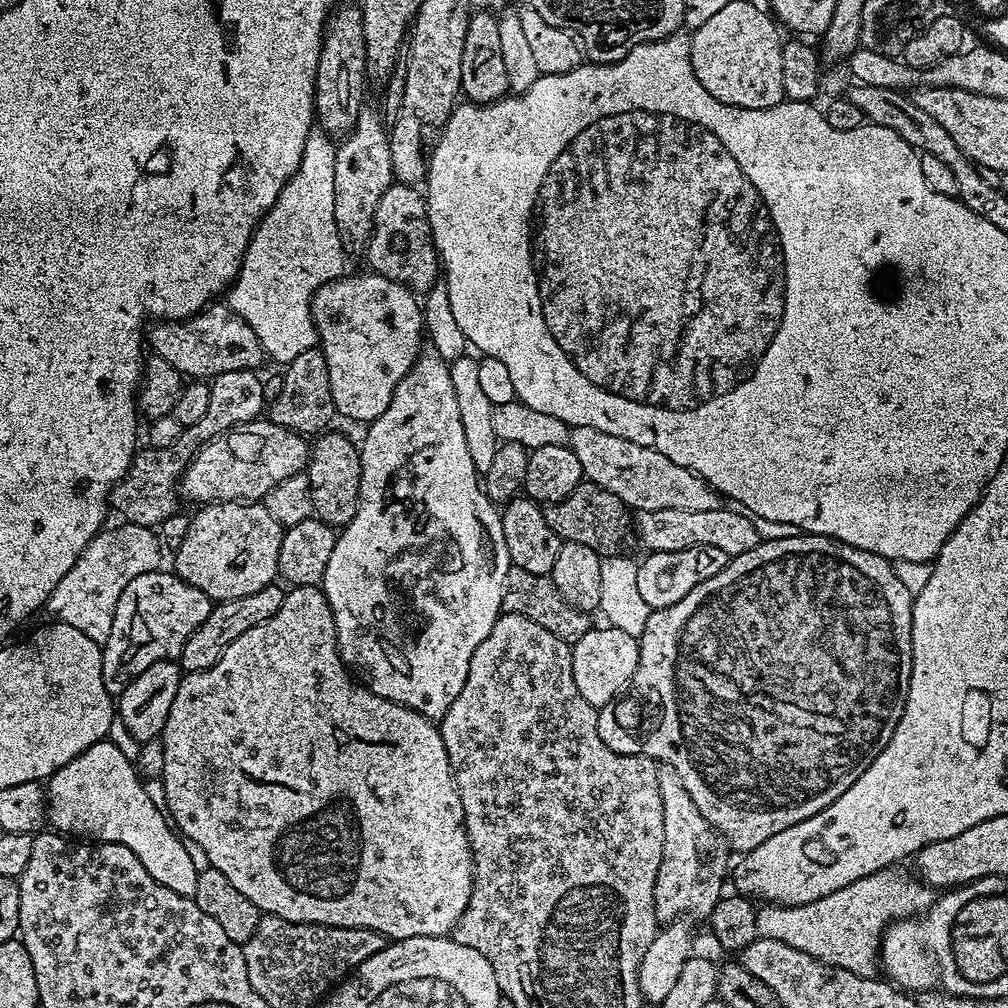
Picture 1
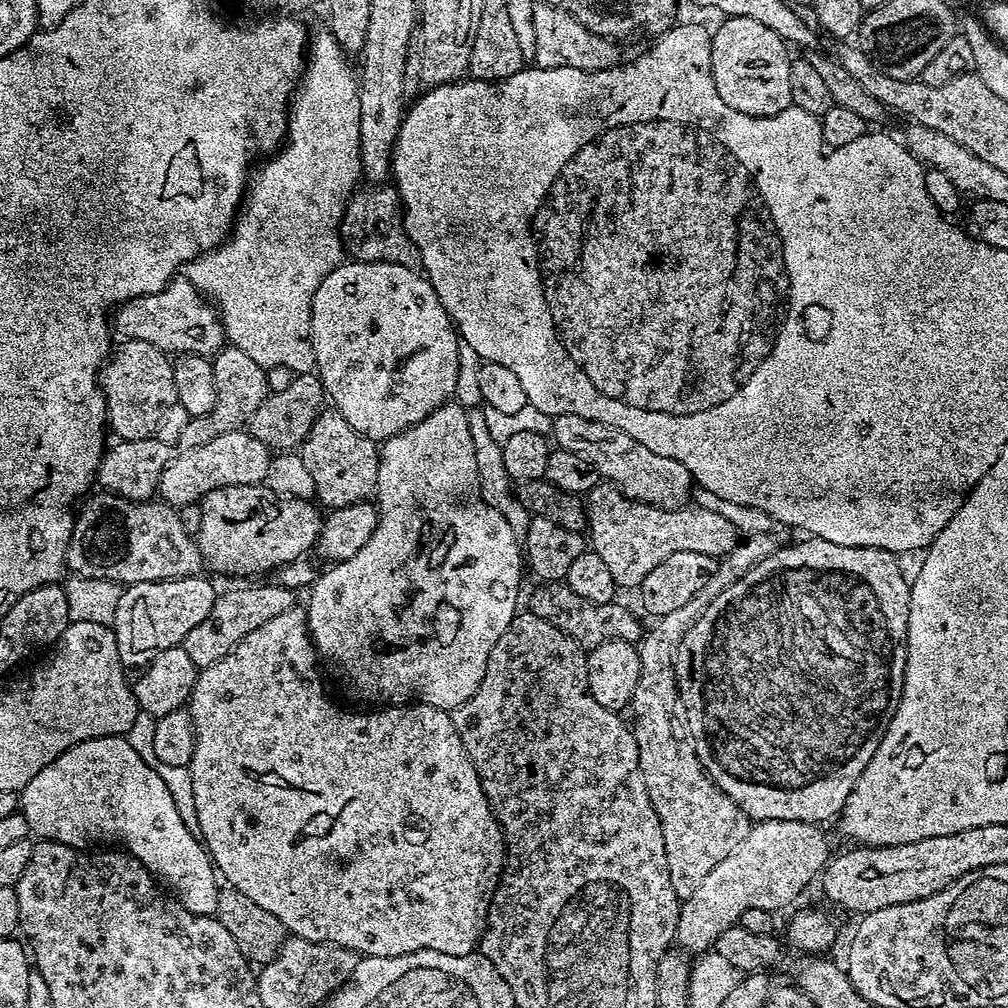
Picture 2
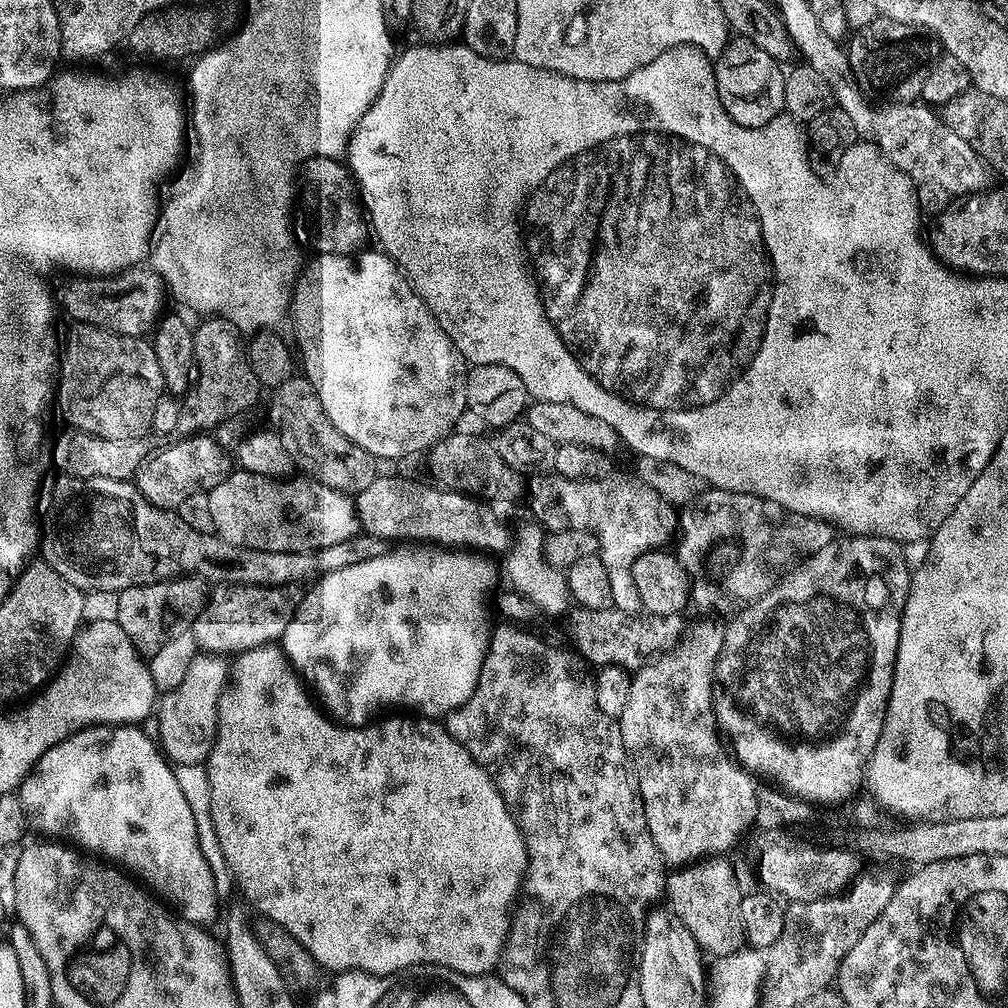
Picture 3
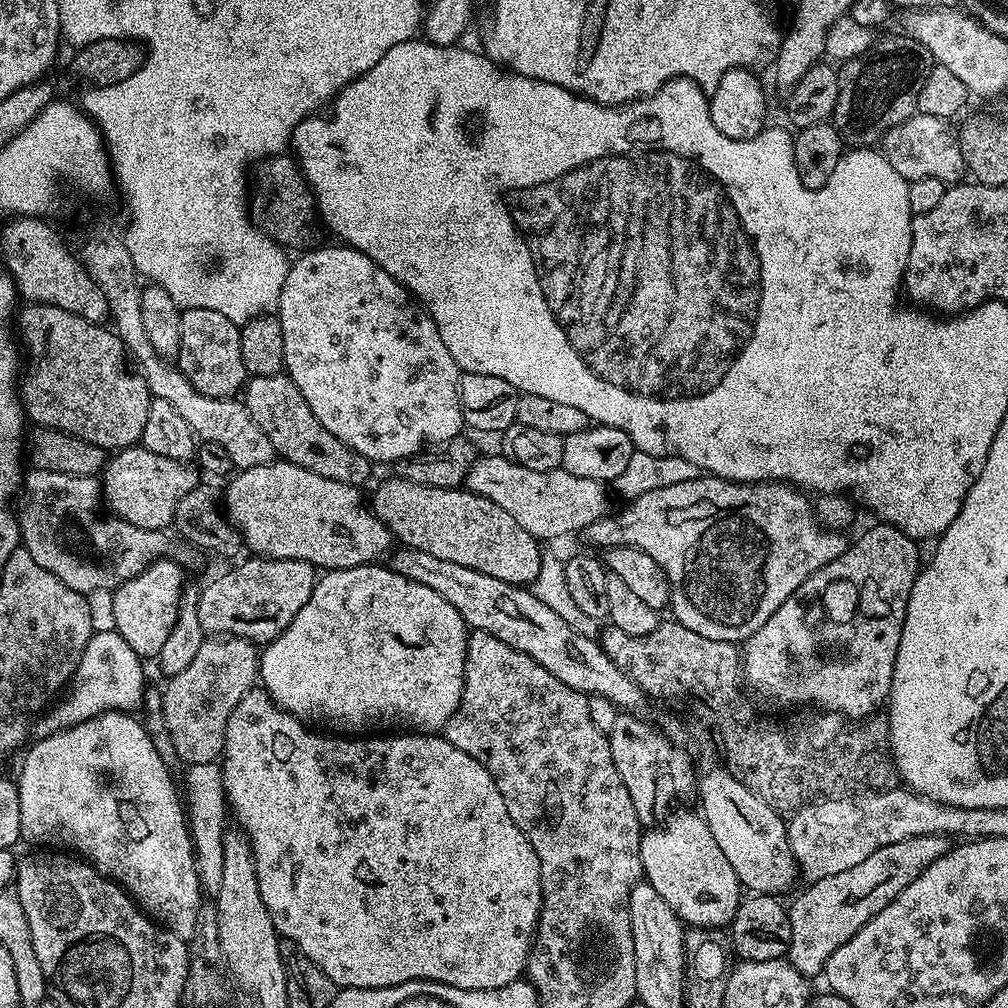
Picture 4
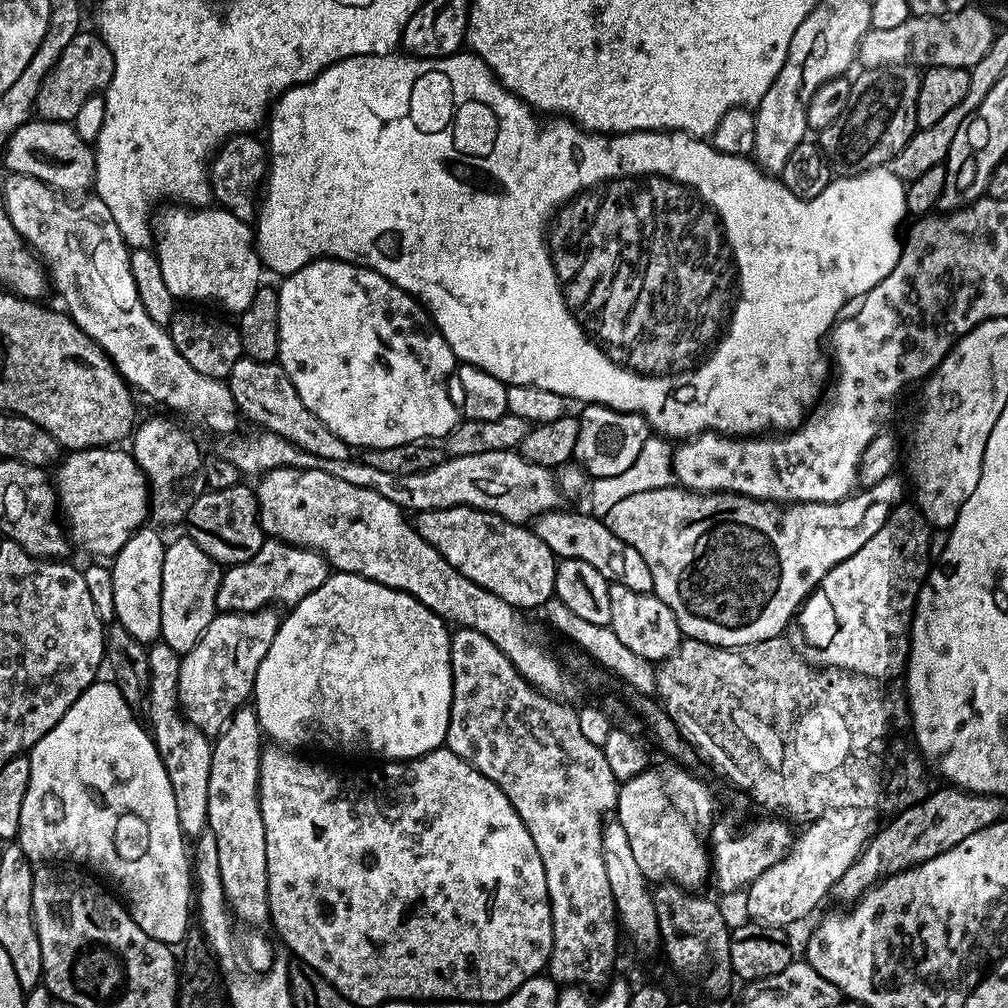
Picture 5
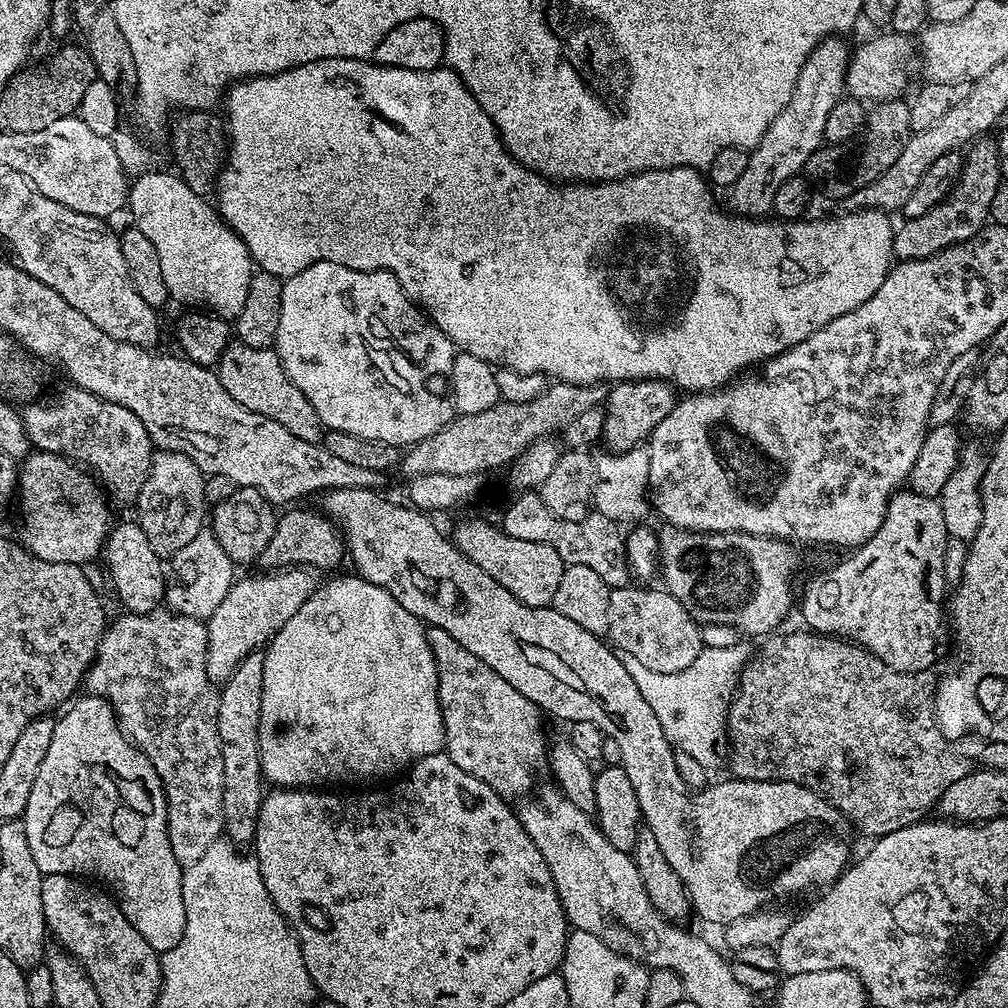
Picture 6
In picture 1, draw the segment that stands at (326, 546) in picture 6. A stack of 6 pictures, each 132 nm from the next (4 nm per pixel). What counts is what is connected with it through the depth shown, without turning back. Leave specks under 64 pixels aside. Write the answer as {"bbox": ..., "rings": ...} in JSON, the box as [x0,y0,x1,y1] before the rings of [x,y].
{"bbox":[178,582,285,673],"rings":[[[273,582],[267,584],[262,590],[258,590],[258,594],[246,594],[246,598],[234,598],[217,603],[213,607],[210,618],[206,618],[206,622],[202,622],[202,626],[198,626],[198,630],[194,630],[194,634],[190,634],[186,646],[180,651],[178,663],[181,669],[185,673],[190,673],[201,672],[214,666],[222,658],[226,646],[230,646],[230,642],[234,642],[234,638],[246,634],[246,630],[250,630],[250,626],[258,626],[269,620],[274,614],[278,614],[285,593],[285,589],[279,588],[278,585],[279,583]]]}

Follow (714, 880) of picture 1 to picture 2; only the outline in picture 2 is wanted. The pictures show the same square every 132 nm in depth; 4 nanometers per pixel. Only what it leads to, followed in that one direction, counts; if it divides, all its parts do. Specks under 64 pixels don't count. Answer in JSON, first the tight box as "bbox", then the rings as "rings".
{"bbox":[630,598,745,900],"rings":[[[697,598],[686,602],[682,610],[674,610],[674,614],[666,614],[655,621],[652,629],[643,633],[639,641],[640,677],[636,693],[632,695],[630,713],[636,721],[631,721],[630,727],[636,736],[639,750],[639,768],[642,770],[643,781],[646,783],[647,793],[650,794],[651,804],[658,814],[662,826],[663,840],[666,842],[667,870],[671,886],[676,896],[685,900],[693,894],[693,890],[715,868],[737,850],[745,833],[743,815],[735,803],[716,784],[705,775],[697,758],[695,749],[690,746],[683,748],[676,732],[672,729],[672,707],[677,707],[678,693],[676,690],[676,669],[674,667],[674,653],[677,643],[684,631],[697,616],[703,612],[705,601]]]}

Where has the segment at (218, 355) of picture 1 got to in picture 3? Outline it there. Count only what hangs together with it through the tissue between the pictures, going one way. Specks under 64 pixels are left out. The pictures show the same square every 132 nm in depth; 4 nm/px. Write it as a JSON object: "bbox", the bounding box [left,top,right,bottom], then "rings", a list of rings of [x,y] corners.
{"bbox":[62,266,166,338],"rings":[[[137,266],[114,276],[73,280],[76,281],[64,292],[64,300],[62,296],[63,311],[65,308],[73,316],[73,321],[93,324],[102,330],[110,330],[123,336],[144,338],[155,329],[165,311],[166,285],[151,267]]]}

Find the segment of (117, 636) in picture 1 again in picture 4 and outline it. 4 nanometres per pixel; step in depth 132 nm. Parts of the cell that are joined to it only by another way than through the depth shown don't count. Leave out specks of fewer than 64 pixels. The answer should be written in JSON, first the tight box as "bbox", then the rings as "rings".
{"bbox":[112,558,186,658],"rings":[[[161,558],[152,563],[142,574],[119,584],[112,592],[114,598],[114,626],[116,633],[126,638],[126,646],[141,658],[159,657],[170,630],[178,618],[180,599],[186,587],[185,569],[171,558]]]}

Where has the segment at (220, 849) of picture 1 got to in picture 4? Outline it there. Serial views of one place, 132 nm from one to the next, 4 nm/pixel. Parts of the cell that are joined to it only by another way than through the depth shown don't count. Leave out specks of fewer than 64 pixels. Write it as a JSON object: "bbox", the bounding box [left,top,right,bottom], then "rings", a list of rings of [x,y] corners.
{"bbox":[220,686,540,990],"rings":[[[254,686],[244,695],[242,702],[234,706],[234,714],[230,714],[230,722],[226,722],[226,738],[224,739],[224,750],[222,753],[222,763],[220,773],[224,783],[224,798],[227,807],[230,809],[230,816],[237,820],[239,831],[248,837],[252,847],[252,857],[256,863],[256,873],[258,874],[258,890],[262,894],[262,902],[266,902],[266,910],[270,910],[270,918],[274,922],[277,933],[283,939],[294,942],[326,978],[330,978],[336,984],[337,989],[341,988],[385,988],[386,986],[398,986],[402,982],[411,980],[433,980],[442,982],[450,986],[458,986],[462,990],[494,990],[514,981],[521,979],[525,975],[528,967],[528,954],[532,950],[532,942],[536,935],[536,923],[540,917],[540,863],[538,854],[534,846],[514,826],[514,818],[506,814],[506,802],[502,802],[502,794],[498,794],[498,786],[494,778],[481,766],[477,760],[470,758],[466,750],[458,750],[450,741],[444,739],[440,734],[425,734],[415,730],[408,730],[405,736],[372,736],[369,740],[364,738],[341,738],[336,734],[323,736],[323,731],[313,730],[305,721],[299,720],[297,716],[291,716],[286,710],[282,710],[272,701],[272,697],[264,691],[263,687]]]}

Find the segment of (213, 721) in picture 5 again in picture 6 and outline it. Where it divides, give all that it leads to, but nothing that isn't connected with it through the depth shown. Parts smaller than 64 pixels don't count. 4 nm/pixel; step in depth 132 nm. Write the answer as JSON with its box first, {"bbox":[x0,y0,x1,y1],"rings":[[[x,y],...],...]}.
{"bbox":[206,568,318,686],"rings":[[[311,568],[264,570],[259,574],[261,576],[241,575],[230,586],[226,598],[222,598],[218,610],[206,621],[206,674],[217,686],[223,685],[251,652],[263,649],[278,630],[298,614],[302,602],[313,596],[318,587],[317,573]]]}

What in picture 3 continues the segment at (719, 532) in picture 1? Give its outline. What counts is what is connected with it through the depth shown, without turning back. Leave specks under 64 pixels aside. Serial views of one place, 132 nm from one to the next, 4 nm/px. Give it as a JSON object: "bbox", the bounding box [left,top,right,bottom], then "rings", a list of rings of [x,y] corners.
{"bbox":[530,474,678,613],"rings":[[[536,474],[531,477],[530,482],[530,500],[532,496],[532,512],[536,515],[533,516],[535,523],[554,532],[571,528],[574,532],[587,530],[590,534],[594,534],[600,561],[602,566],[606,566],[606,574],[610,574],[612,607],[623,612],[639,613],[640,599],[638,590],[634,586],[632,567],[634,562],[638,562],[638,558],[642,558],[642,554],[663,549],[667,545],[664,543],[675,532],[677,535],[678,512],[674,505],[666,502],[666,498],[658,494],[658,490],[650,490],[650,486],[646,486],[646,482],[642,482],[636,474],[632,476],[613,474],[597,480],[571,480],[558,475]]]}

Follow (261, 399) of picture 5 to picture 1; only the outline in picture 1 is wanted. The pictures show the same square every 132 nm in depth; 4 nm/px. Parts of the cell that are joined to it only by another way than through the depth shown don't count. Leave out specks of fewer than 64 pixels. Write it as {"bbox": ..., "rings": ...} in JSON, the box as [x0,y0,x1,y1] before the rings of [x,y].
{"bbox":[306,431,362,530],"rings":[[[325,431],[315,437],[316,444],[314,440],[310,448],[311,459],[306,475],[314,498],[315,519],[340,530],[352,521],[360,505],[362,462],[360,448],[352,445],[342,433],[332,431]]]}

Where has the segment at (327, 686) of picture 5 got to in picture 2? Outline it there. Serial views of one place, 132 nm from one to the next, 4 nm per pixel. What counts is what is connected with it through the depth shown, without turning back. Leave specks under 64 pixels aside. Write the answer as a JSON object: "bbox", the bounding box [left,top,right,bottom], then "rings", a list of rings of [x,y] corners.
{"bbox":[306,402,522,710],"rings":[[[445,402],[439,408],[433,409],[431,412],[421,415],[420,420],[415,424],[405,428],[403,431],[397,432],[395,435],[388,437],[379,445],[378,459],[376,462],[376,487],[374,489],[374,500],[376,507],[376,528],[368,535],[368,541],[364,543],[362,548],[356,554],[351,556],[349,560],[341,560],[333,563],[329,572],[321,571],[316,577],[315,584],[312,585],[307,593],[308,601],[306,607],[308,609],[308,629],[312,635],[312,641],[316,643],[317,653],[321,657],[324,656],[337,668],[338,671],[344,672],[344,676],[365,696],[368,700],[380,700],[376,702],[400,702],[405,698],[411,698],[413,701],[421,704],[429,704],[435,708],[451,710],[462,706],[462,702],[466,702],[466,698],[470,698],[474,694],[474,690],[478,688],[482,680],[482,674],[486,668],[486,662],[490,656],[490,650],[494,646],[494,642],[498,642],[498,638],[502,638],[502,634],[506,630],[506,626],[510,626],[512,619],[518,615],[518,607],[516,608],[516,595],[520,592],[520,568],[522,572],[522,548],[518,543],[518,536],[514,533],[513,525],[506,522],[506,518],[498,511],[497,508],[491,508],[489,504],[482,498],[480,493],[480,479],[478,478],[478,462],[474,458],[474,442],[470,438],[470,430],[468,429],[467,411],[453,402]]]}

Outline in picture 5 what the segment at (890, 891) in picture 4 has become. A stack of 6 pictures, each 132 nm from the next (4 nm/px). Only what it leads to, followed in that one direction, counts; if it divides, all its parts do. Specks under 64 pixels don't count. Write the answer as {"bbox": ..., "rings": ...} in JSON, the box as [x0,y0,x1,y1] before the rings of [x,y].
{"bbox":[834,786,1005,902],"rings":[[[955,786],[943,787],[937,792],[936,789],[929,791],[914,806],[899,809],[889,819],[893,820],[869,839],[850,870],[846,870],[842,878],[838,878],[834,896],[840,900],[848,900],[847,902],[855,901],[885,876],[904,872],[930,858],[938,858],[938,854],[946,854],[946,850],[958,846],[958,842],[963,842],[965,838],[970,838],[970,834],[978,834],[978,830],[986,830],[986,826],[1005,819],[1005,797],[983,796],[980,792],[965,792]]]}

